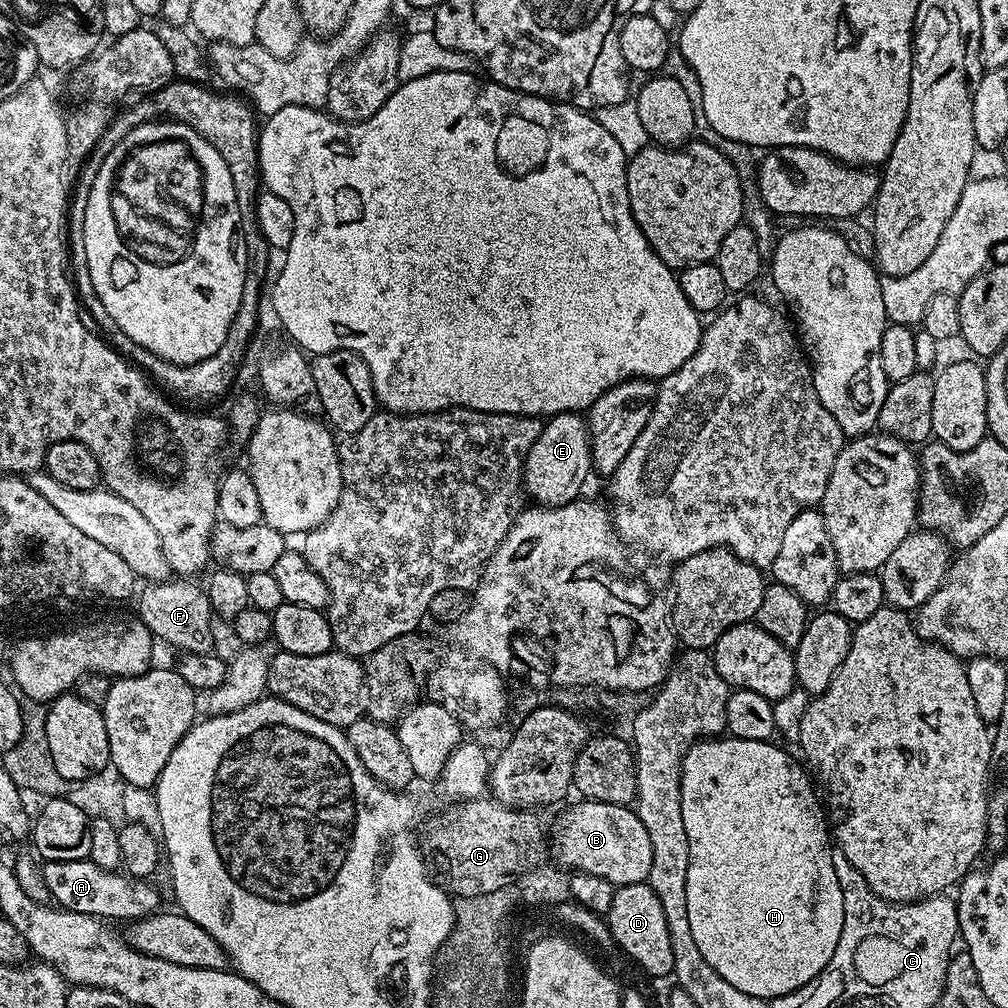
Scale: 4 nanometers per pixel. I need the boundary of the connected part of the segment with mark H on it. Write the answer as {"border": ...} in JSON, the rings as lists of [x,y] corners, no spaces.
{"border":[[[728,736],[696,741],[689,746],[680,767],[682,822],[686,826],[686,838],[690,842],[690,866],[686,870],[686,918],[690,918],[690,934],[694,934],[694,943],[702,958],[706,958],[706,962],[710,962],[710,966],[714,966],[714,970],[722,974],[726,982],[730,982],[730,986],[738,986],[738,990],[769,1002],[777,996],[785,996],[804,988],[824,971],[830,958],[834,958],[834,950],[838,950],[838,938],[842,938],[844,921],[842,886],[838,886],[838,874],[834,874],[832,861],[834,848],[830,843],[830,824],[821,801],[820,804],[816,801],[817,789],[809,773],[802,767],[801,761],[797,760],[792,760],[791,754],[783,752],[776,742],[739,740],[737,736]]]}

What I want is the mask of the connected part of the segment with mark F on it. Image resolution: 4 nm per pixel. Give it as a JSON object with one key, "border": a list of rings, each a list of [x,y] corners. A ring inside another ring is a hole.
{"border":[[[169,578],[152,582],[140,596],[140,612],[138,618],[147,626],[157,641],[169,644],[172,648],[180,648],[186,652],[212,652],[212,620],[214,613],[208,602],[208,593],[203,587],[188,584],[184,578]]]}

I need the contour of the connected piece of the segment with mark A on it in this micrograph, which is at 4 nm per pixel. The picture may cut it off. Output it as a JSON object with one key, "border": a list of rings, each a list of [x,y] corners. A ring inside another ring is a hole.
{"border":[[[90,859],[74,862],[45,860],[41,867],[41,874],[51,899],[59,907],[78,914],[98,916],[105,922],[141,920],[142,917],[152,915],[161,907],[160,896],[156,893],[152,882],[129,876],[120,870],[102,869]]]}

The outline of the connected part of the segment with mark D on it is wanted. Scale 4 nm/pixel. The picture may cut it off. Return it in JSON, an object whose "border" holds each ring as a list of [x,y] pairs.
{"border":[[[649,884],[619,885],[608,907],[606,923],[615,947],[621,948],[642,971],[652,976],[664,976],[672,972],[674,950],[670,946],[666,914],[662,914],[662,902],[658,902],[658,894],[654,894]]]}

